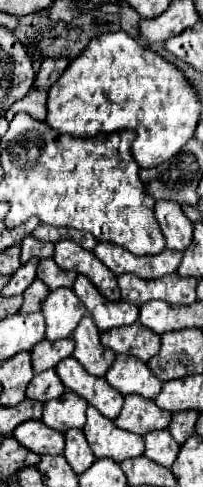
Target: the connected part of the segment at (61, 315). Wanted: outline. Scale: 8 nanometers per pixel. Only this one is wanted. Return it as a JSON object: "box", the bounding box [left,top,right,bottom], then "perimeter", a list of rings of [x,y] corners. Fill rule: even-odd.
{"box":[41,288,85,342],"perimeter":[[[59,288],[49,292],[49,296],[41,306],[41,312],[47,324],[45,338],[51,342],[69,338],[77,328],[79,320],[85,316],[83,304],[79,302],[79,298],[71,288]]]}

